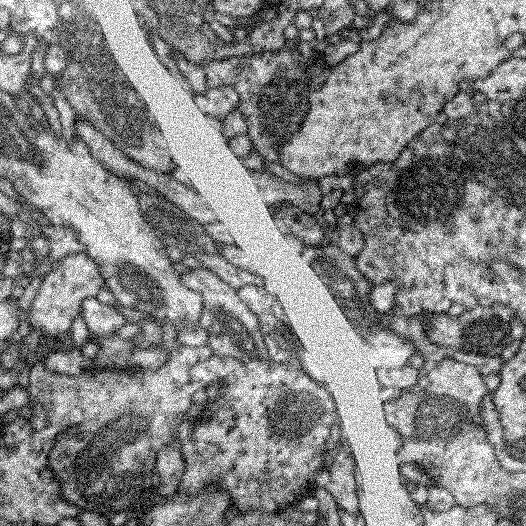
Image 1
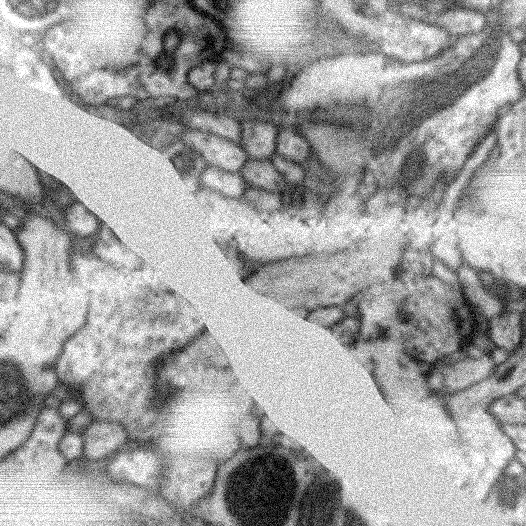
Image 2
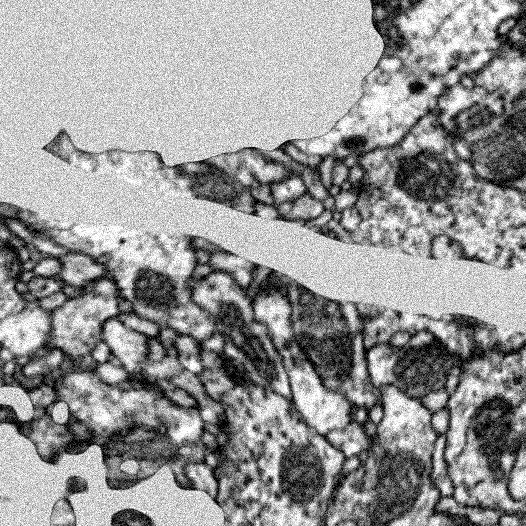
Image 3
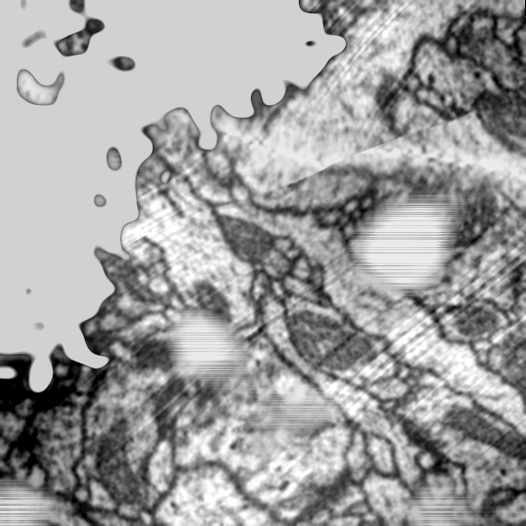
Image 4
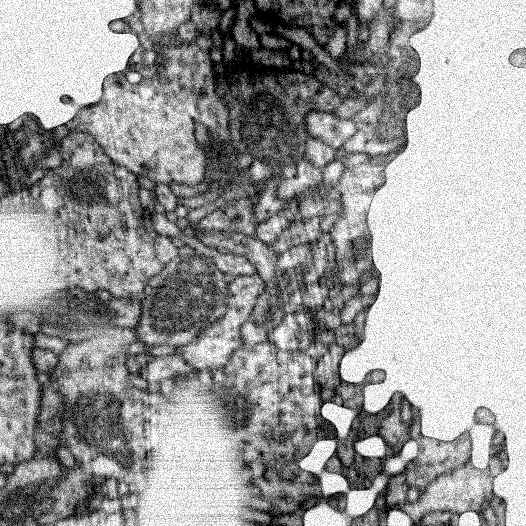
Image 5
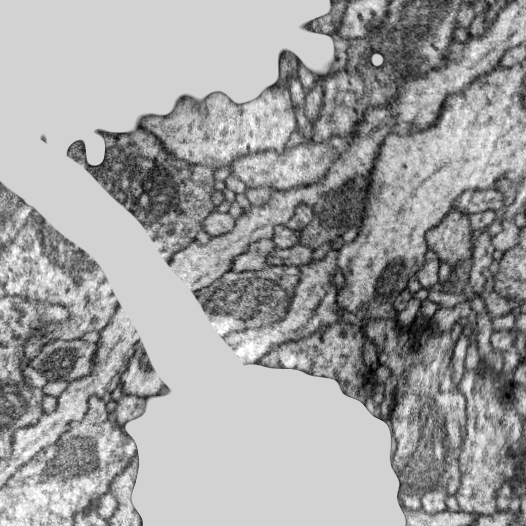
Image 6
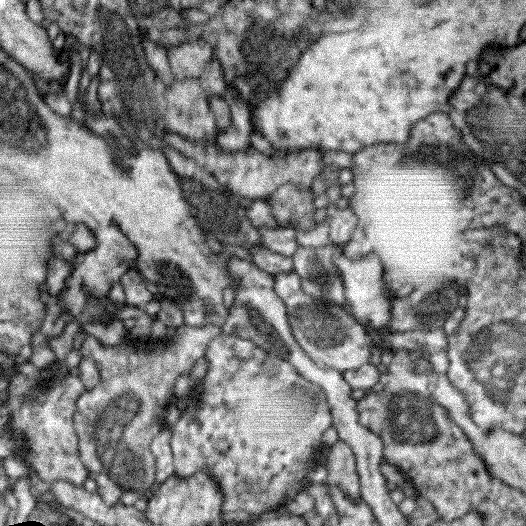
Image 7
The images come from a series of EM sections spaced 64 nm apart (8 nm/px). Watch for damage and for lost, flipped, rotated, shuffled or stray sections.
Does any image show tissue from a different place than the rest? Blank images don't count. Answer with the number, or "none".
2

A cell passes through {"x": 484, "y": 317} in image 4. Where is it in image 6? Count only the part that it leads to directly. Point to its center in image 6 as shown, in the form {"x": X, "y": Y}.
{"x": 65, "y": 361}

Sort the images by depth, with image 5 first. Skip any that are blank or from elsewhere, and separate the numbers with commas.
5, 3, 1, 7, 6, 4

